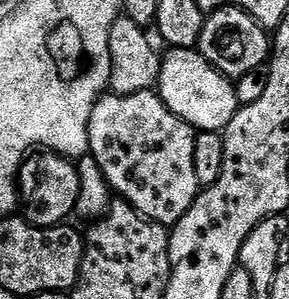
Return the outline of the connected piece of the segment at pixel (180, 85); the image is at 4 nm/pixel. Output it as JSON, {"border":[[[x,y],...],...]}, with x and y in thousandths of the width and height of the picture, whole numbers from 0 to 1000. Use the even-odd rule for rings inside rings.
{"border":[[[602,157],[567,174],[554,204],[547,314],[588,378],[630,391],[630,405],[678,428],[682,441],[772,441],[834,361],[813,274],[740,231],[689,167],[661,157]]]}

